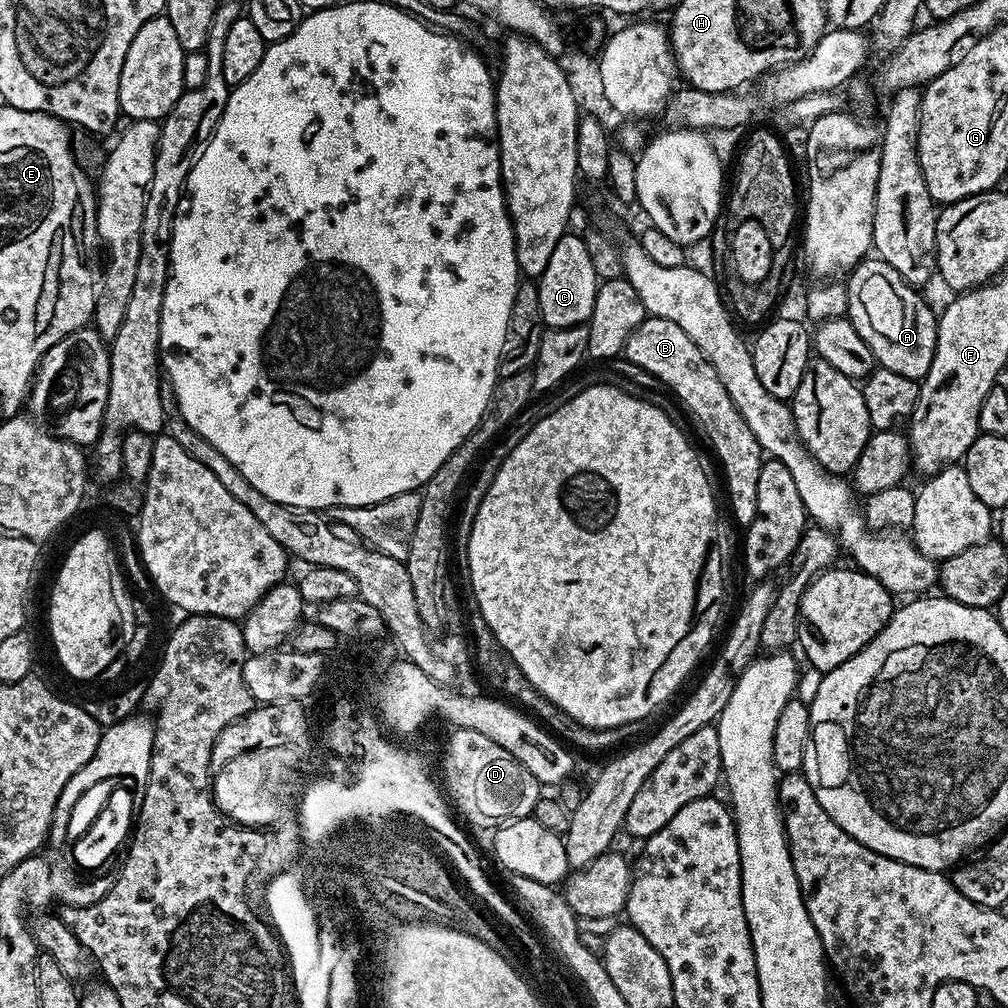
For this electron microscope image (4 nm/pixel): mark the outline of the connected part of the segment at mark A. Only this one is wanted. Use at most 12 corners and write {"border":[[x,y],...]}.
{"border":[[879,258],[846,280],[847,317],[892,373],[919,381],[937,313]]}

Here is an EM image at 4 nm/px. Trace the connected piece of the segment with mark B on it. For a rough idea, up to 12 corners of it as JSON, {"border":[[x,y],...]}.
{"border":[[648,316],[623,355],[704,423],[740,526],[765,457],[682,326]]}

